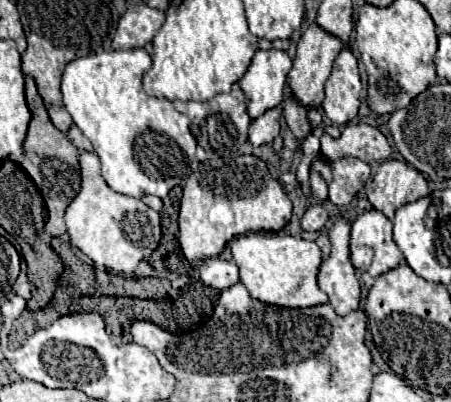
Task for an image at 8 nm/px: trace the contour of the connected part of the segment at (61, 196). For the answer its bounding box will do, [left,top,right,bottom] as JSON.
[21,77,79,237]

